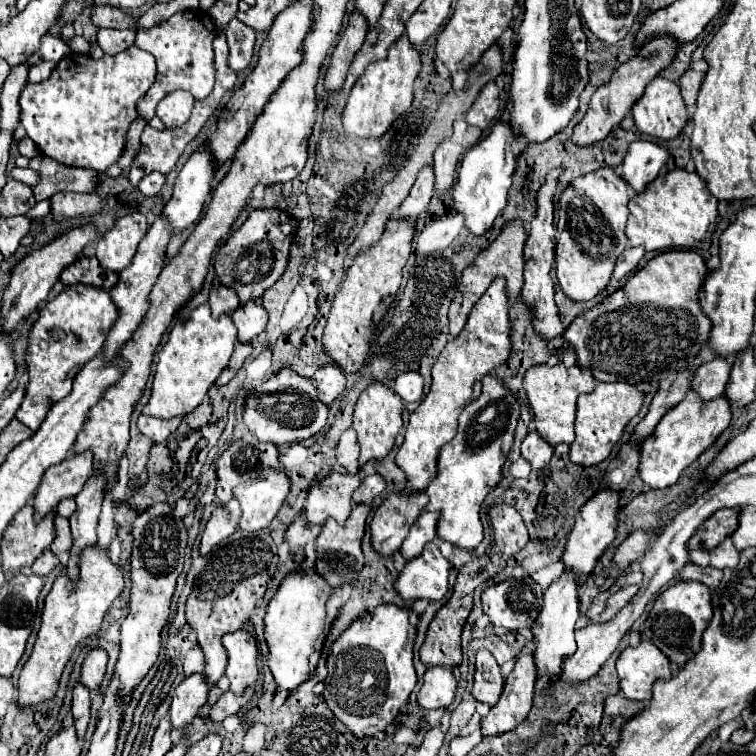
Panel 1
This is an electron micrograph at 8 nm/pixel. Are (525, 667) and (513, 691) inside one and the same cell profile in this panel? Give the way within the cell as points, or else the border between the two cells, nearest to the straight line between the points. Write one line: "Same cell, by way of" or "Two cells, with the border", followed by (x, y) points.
Same cell, by way of (523, 679)

